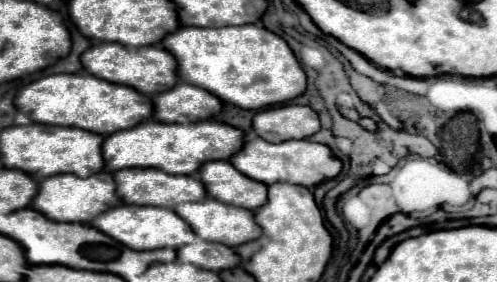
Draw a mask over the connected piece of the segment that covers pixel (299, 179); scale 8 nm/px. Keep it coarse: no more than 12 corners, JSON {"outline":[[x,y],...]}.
{"outline":[[247,139],[229,163],[259,183],[315,187],[341,171],[311,141]]}

